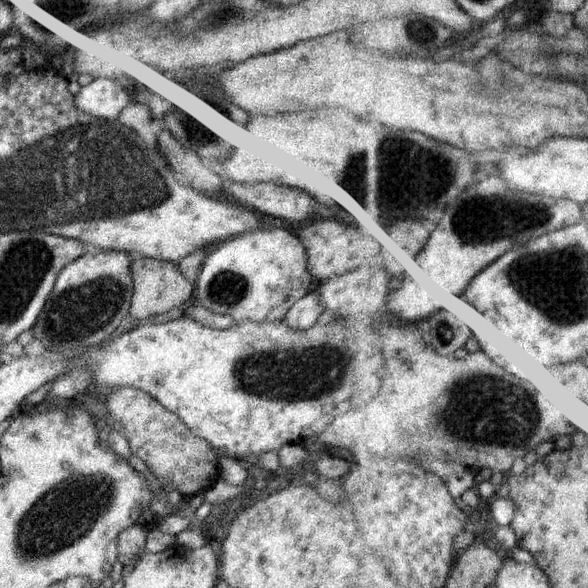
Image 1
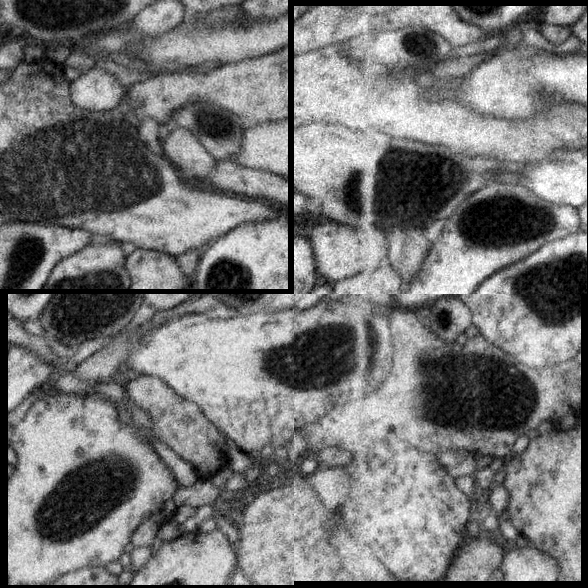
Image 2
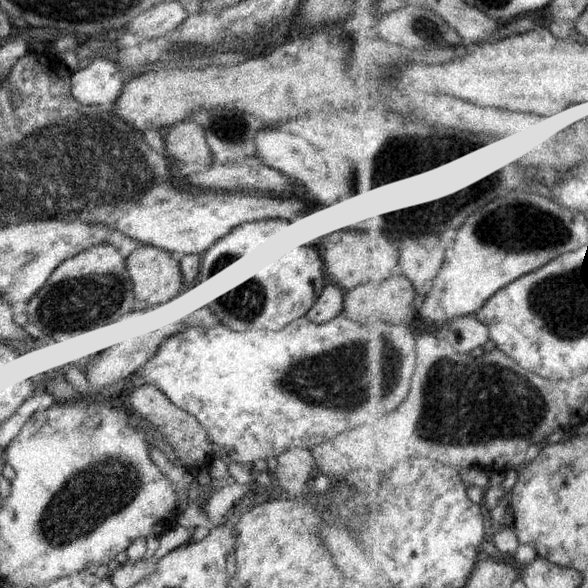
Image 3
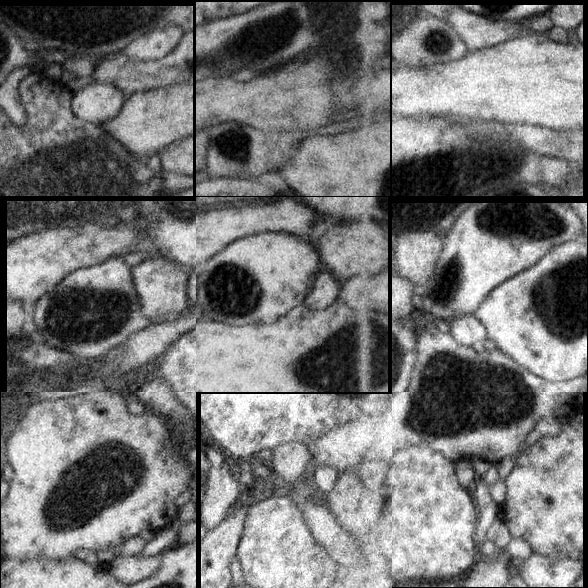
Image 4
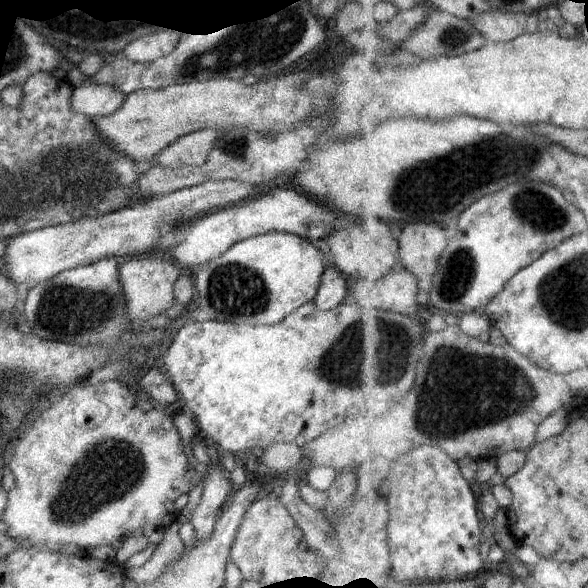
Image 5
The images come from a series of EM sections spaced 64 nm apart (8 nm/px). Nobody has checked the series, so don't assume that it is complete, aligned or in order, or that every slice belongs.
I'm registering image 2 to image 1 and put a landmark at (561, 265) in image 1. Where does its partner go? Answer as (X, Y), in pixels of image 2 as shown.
(558, 273)

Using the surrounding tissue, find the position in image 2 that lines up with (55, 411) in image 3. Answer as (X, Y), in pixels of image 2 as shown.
(59, 399)

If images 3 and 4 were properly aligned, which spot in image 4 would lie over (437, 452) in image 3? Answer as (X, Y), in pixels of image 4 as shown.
(428, 441)

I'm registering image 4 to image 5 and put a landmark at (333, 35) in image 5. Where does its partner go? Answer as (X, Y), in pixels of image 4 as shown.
(331, 37)

